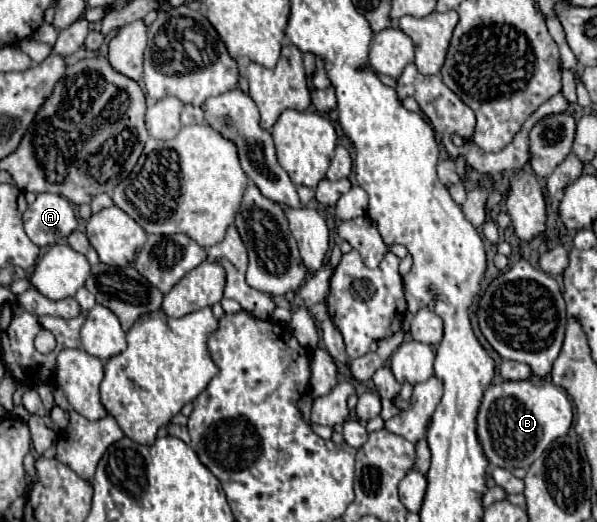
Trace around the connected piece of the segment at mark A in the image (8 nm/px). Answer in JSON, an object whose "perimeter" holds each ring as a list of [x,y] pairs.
{"perimeter":[[[39,194],[37,200],[23,212],[23,224],[25,234],[39,248],[61,242],[77,228],[71,204],[57,194]]]}

